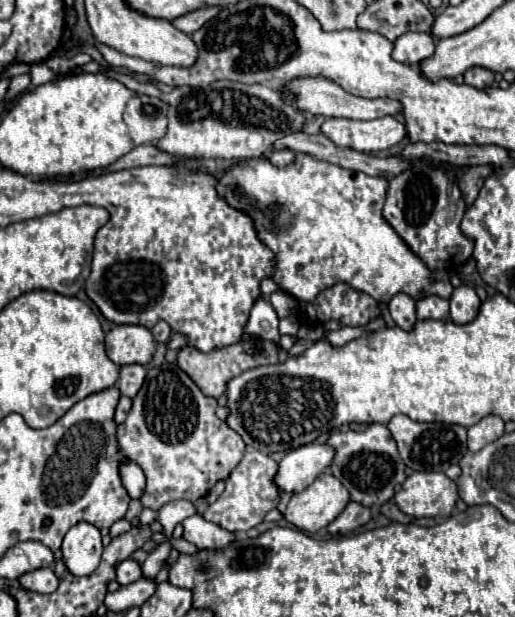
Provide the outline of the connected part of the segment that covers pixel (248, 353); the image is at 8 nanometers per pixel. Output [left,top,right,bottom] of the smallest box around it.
[177,337,279,397]

